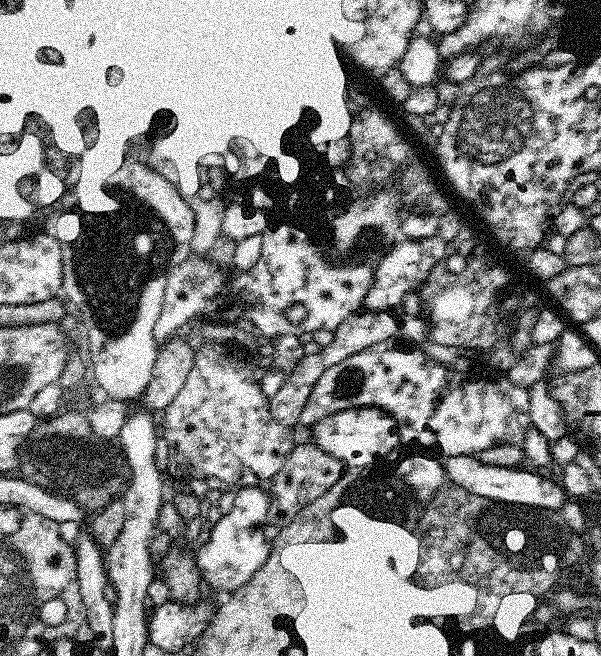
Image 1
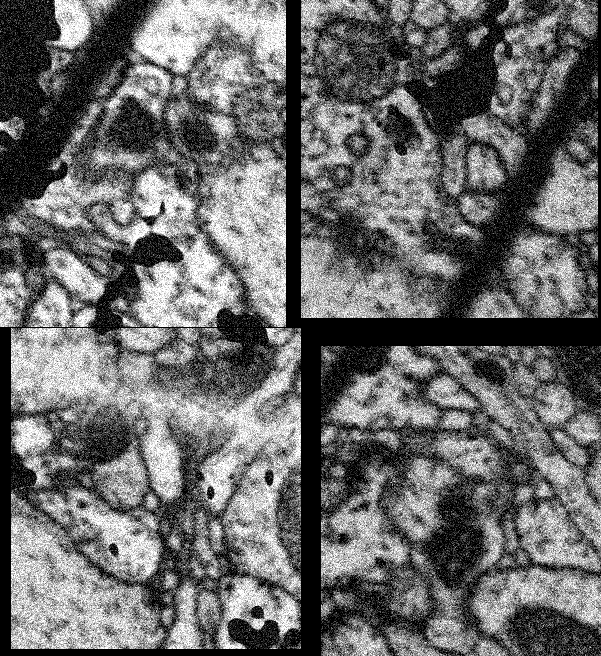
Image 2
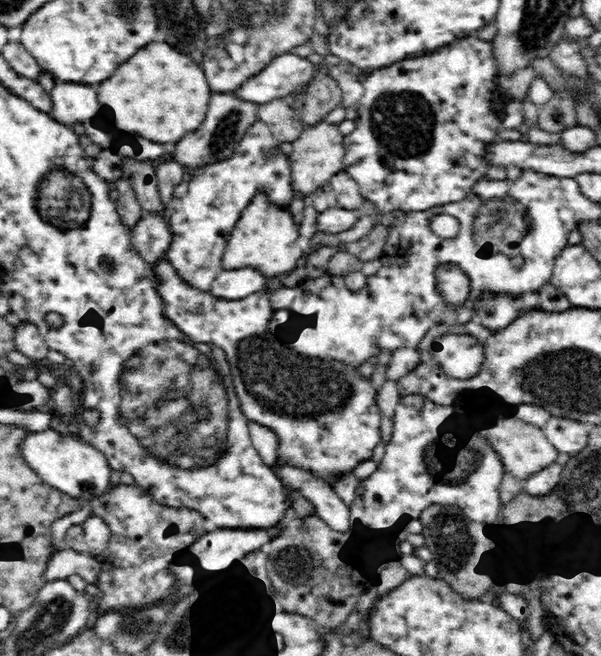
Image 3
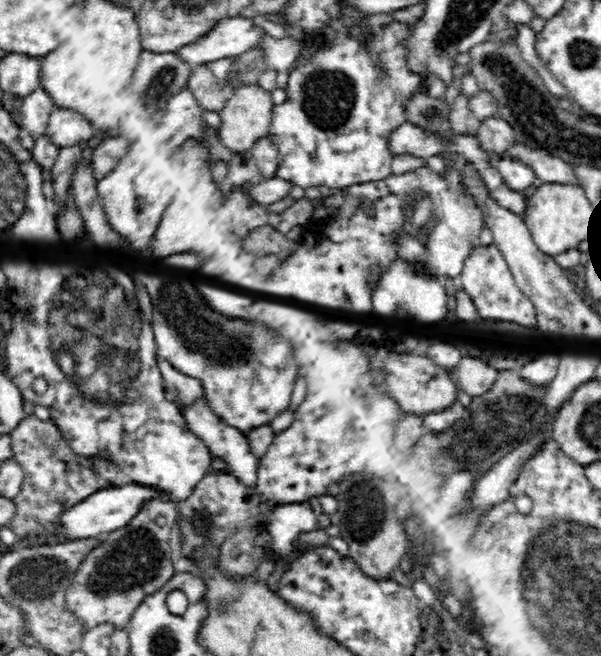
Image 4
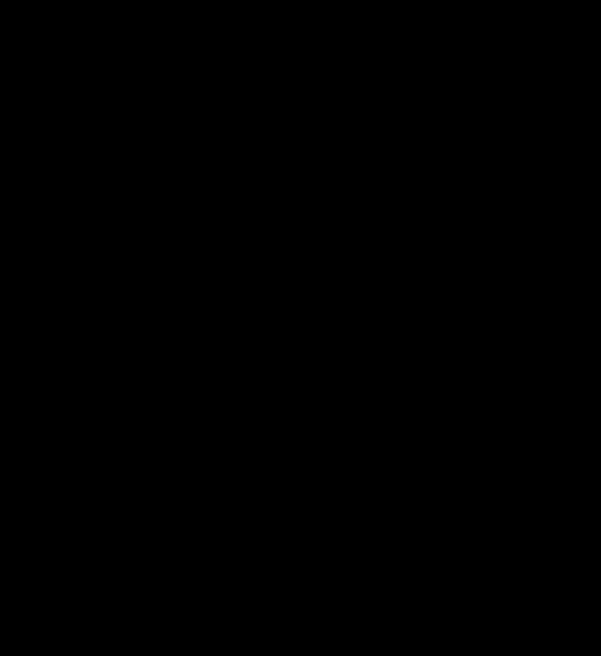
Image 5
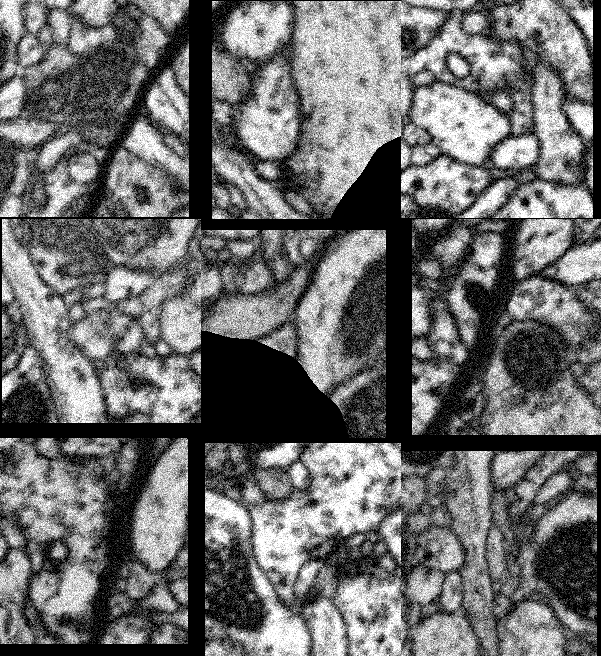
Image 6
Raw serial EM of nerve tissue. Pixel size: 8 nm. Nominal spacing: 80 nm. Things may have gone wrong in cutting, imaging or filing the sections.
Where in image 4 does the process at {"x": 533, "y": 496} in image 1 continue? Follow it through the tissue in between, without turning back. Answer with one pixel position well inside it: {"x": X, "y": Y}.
{"x": 104, "y": 512}

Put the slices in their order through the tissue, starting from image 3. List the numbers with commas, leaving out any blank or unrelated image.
3, 4, 2, 6, 1

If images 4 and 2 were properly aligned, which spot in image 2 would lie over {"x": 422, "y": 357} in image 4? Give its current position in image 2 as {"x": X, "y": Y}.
{"x": 461, "y": 655}

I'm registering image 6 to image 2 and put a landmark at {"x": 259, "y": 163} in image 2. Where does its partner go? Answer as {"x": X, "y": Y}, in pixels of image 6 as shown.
{"x": 512, "y": 424}

